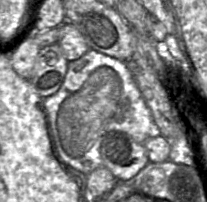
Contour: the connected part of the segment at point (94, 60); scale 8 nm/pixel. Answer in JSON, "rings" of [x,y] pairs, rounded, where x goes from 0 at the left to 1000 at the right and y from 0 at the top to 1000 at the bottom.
{"rings":[[[449,243],[333,307],[290,441],[208,490],[285,772],[329,822],[406,866],[498,822],[483,728],[507,663],[594,653],[696,713],[754,658],[734,559],[609,307]]]}

